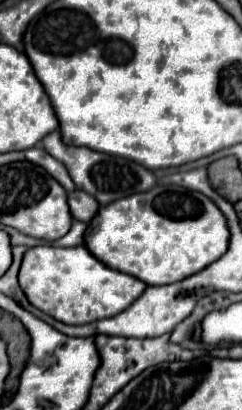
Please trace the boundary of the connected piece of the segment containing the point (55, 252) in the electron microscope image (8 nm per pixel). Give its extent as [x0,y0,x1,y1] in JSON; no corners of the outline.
[18,244,146,324]

